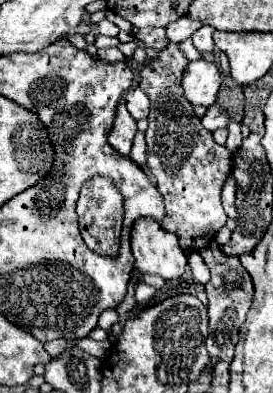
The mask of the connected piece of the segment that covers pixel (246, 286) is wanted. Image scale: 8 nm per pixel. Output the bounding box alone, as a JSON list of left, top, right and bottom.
[198,241,254,363]

